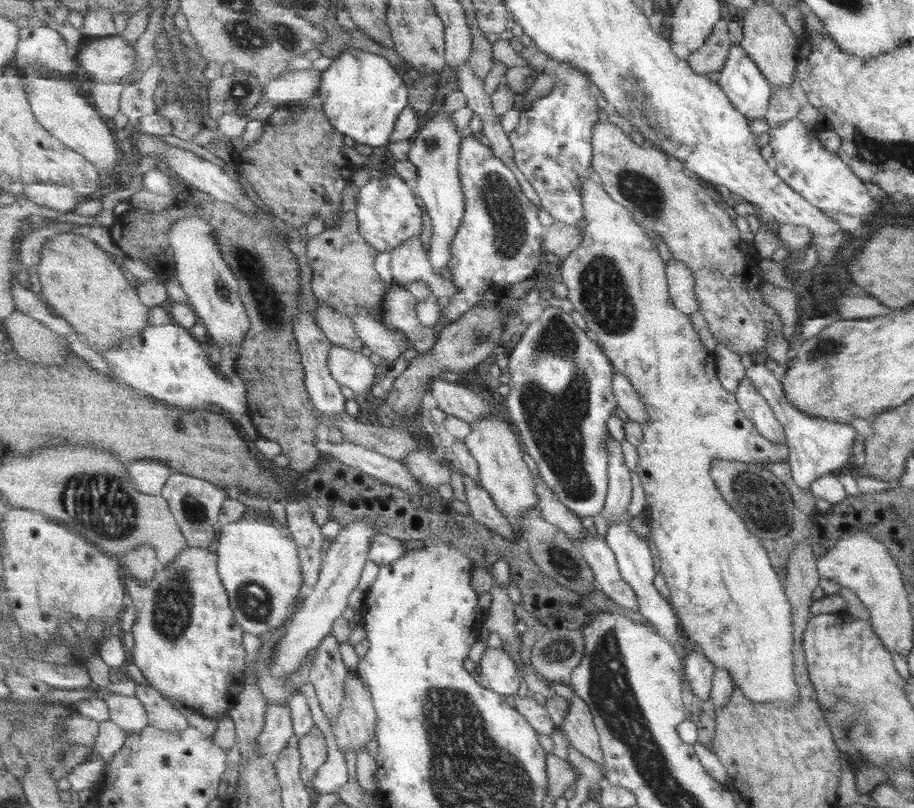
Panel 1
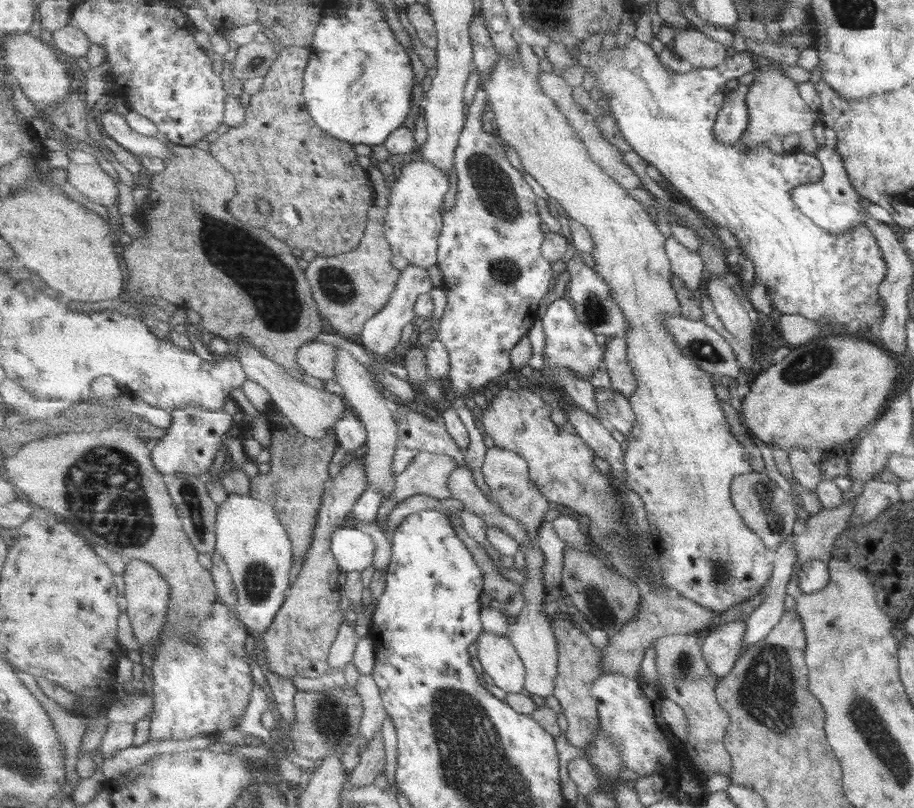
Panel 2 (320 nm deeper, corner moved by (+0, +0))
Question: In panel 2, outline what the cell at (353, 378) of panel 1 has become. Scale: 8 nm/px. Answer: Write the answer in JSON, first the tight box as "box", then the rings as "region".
{"box":[298,341,337,381],"region":[[[318,341],[307,343],[298,352],[298,363],[307,374],[321,381],[335,381],[337,351],[333,344]]]}

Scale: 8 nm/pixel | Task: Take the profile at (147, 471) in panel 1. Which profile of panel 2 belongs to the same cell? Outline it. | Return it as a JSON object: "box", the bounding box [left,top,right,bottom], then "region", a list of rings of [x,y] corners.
{"box":[152,405,233,476],"region":[[[187,405],[178,411],[171,411],[173,422],[166,435],[152,443],[152,457],[155,468],[164,476],[181,473],[205,474],[216,460],[221,438],[228,434],[233,426],[233,415],[225,411],[208,411],[199,405]]]}

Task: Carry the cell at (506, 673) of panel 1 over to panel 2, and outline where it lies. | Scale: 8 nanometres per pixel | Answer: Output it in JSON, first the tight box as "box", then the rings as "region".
{"box":[477,631,526,694],"region":[[[483,631],[477,642],[478,659],[494,685],[507,694],[526,691],[526,666],[511,639]]]}

